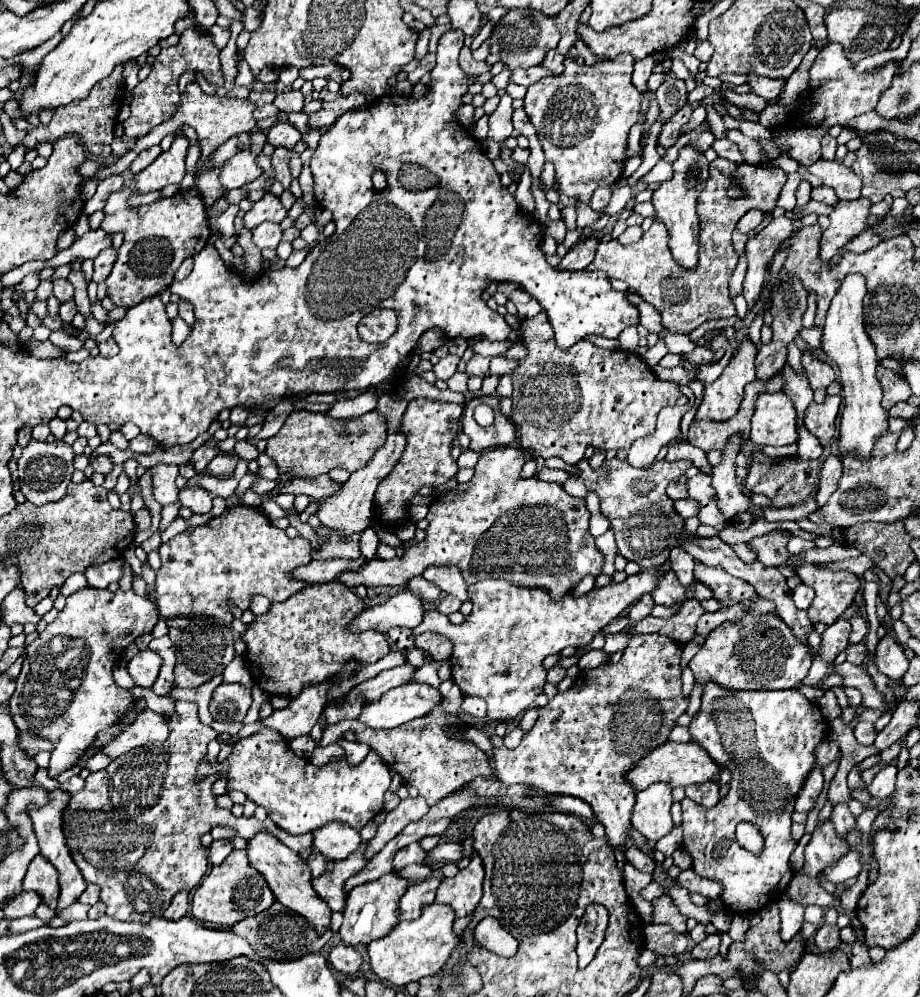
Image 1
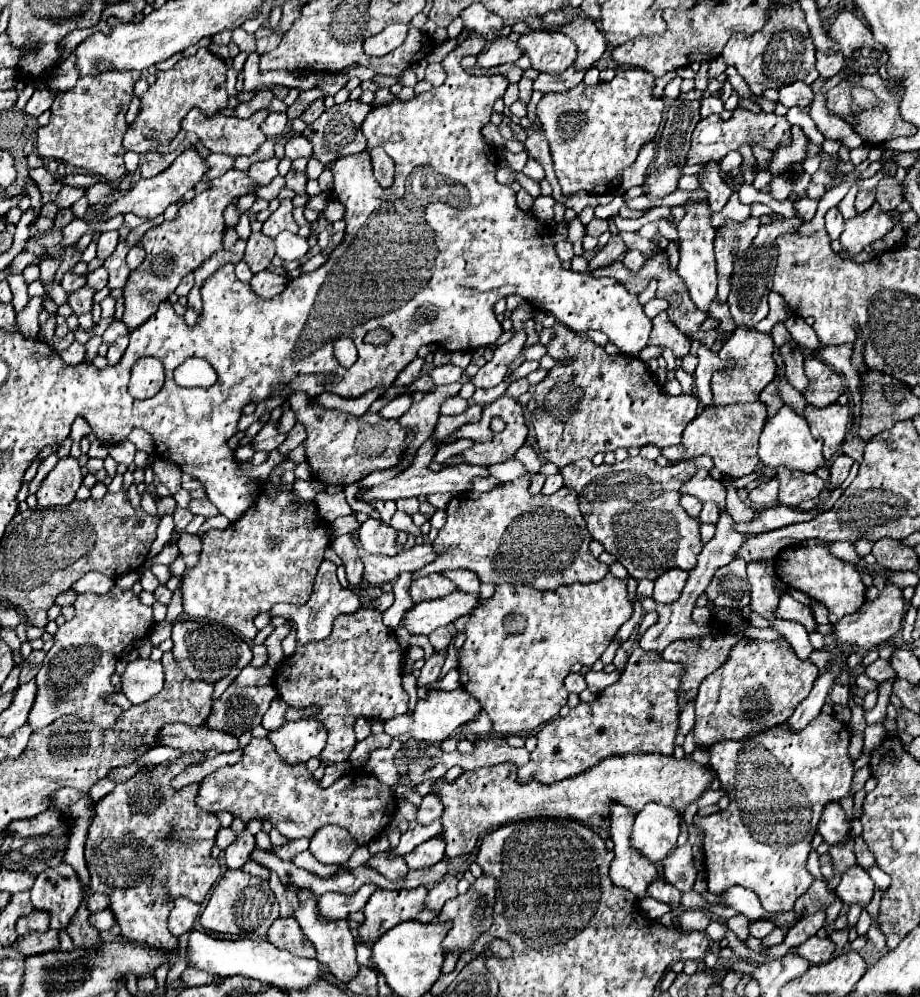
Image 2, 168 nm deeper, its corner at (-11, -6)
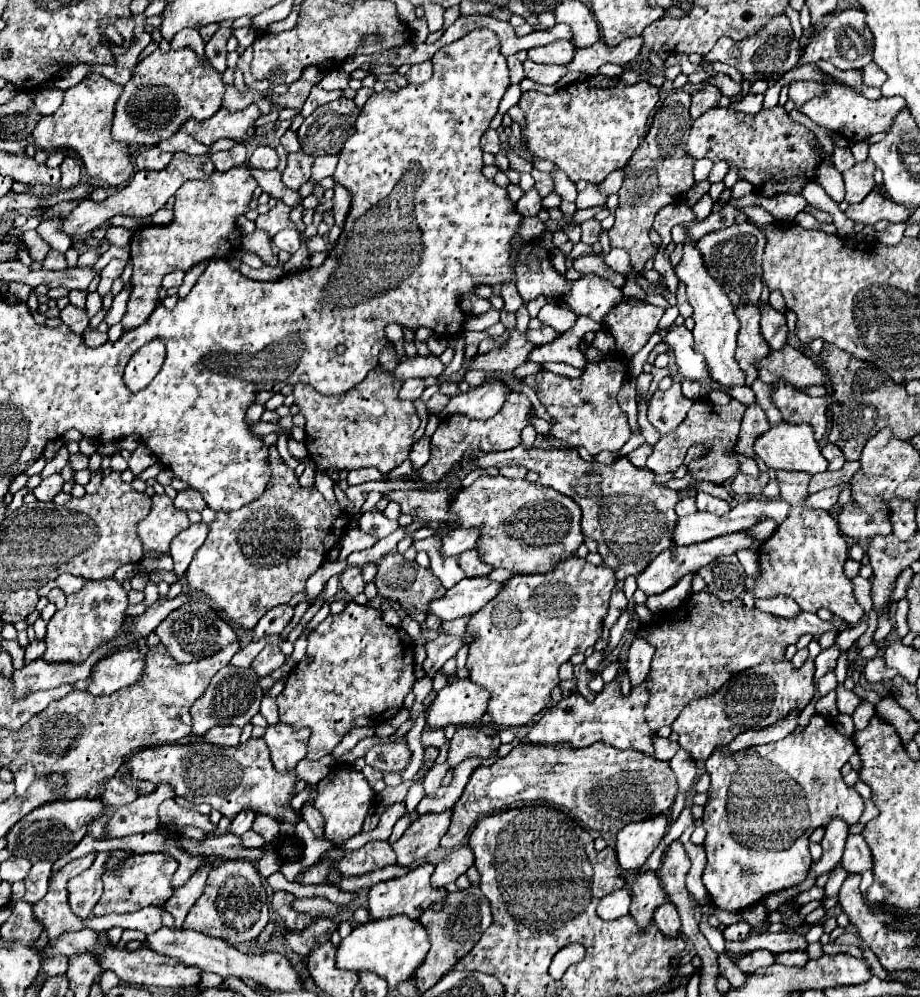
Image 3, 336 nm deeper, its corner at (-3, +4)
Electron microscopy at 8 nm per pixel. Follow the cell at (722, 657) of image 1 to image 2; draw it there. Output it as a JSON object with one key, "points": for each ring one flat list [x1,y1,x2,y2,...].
{"points":[[785,639,739,641,727,661,705,677,695,697,695,743,701,747,721,739,745,739,761,729,787,721,793,709,809,695,819,669,811,659,801,661]]}

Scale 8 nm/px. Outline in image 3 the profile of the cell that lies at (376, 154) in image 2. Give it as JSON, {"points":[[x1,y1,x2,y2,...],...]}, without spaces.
{"points":[[345,97,313,111,297,131,301,151,313,157,337,155,349,135,353,135,359,111,361,109]]}

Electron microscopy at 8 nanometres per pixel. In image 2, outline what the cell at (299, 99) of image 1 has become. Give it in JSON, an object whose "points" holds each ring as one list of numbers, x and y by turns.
{"points":[[315,99,315,101,301,113,301,119,303,119,305,123,311,123,311,121,317,119,323,111,325,111,325,107,323,107,323,99]]}

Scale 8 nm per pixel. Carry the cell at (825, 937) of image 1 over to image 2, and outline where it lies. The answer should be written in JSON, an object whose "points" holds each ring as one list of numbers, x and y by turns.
{"points":[[811,937,797,947,797,953,815,965,829,961,833,957,833,951,835,951,835,943,829,937,825,937,825,939]]}

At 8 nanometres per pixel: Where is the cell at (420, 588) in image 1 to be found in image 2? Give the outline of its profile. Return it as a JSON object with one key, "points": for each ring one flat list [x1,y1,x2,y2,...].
{"points":[[431,573,427,577,421,577,417,581,411,583,409,595,411,599,417,601,425,601,425,599,439,599,445,597,449,593,453,593,457,587,453,585,453,581,449,581,447,577,443,577,441,573]]}

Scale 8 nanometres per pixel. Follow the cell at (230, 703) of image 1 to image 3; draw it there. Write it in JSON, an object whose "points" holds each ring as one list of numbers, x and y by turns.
{"points":[[233,665,223,667,215,675,215,679,207,687,207,691,189,709,191,719,193,719,193,727,191,727,193,735,205,735,211,727,217,727,217,725,243,727,245,723,251,721,251,717,255,713,259,713,259,705,261,705,263,695,265,693,259,685,259,677,255,675,253,669,239,669]]}

